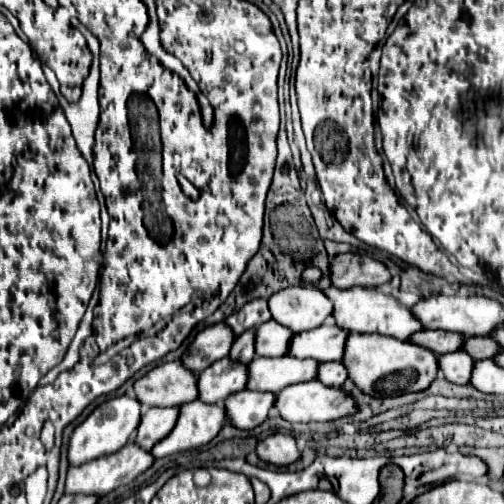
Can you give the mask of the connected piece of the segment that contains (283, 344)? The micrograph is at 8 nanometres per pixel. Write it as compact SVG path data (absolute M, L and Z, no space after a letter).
M269 320L257 328L255 354L279 358L279 356L287 354L287 346L291 344L291 338L293 338L291 330L287 330L285 326L279 326L275 320Z

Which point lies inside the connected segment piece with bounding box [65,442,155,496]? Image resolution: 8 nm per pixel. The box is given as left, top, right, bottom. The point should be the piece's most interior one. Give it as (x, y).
(100, 476)

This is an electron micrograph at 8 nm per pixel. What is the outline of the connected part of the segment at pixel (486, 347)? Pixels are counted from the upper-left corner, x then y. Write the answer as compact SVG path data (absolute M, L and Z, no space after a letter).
M485 336L485 338L467 338L463 350L477 358L477 360L487 360L487 358L495 358L495 354L503 352L503 348L499 346L499 342L495 342L493 338Z

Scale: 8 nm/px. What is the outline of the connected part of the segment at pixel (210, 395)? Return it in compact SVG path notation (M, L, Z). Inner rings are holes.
M231 358L213 362L207 370L203 370L203 374L199 374L199 400L207 404L223 402L227 396L245 388L247 364L231 362Z

